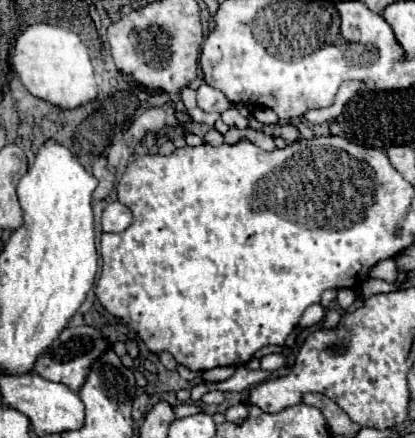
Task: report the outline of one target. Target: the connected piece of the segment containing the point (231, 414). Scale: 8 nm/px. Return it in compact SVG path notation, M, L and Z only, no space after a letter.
M236 404L236 406L230 406L226 412L224 412L226 420L228 422L242 422L246 416L248 416L248 410L244 404Z

